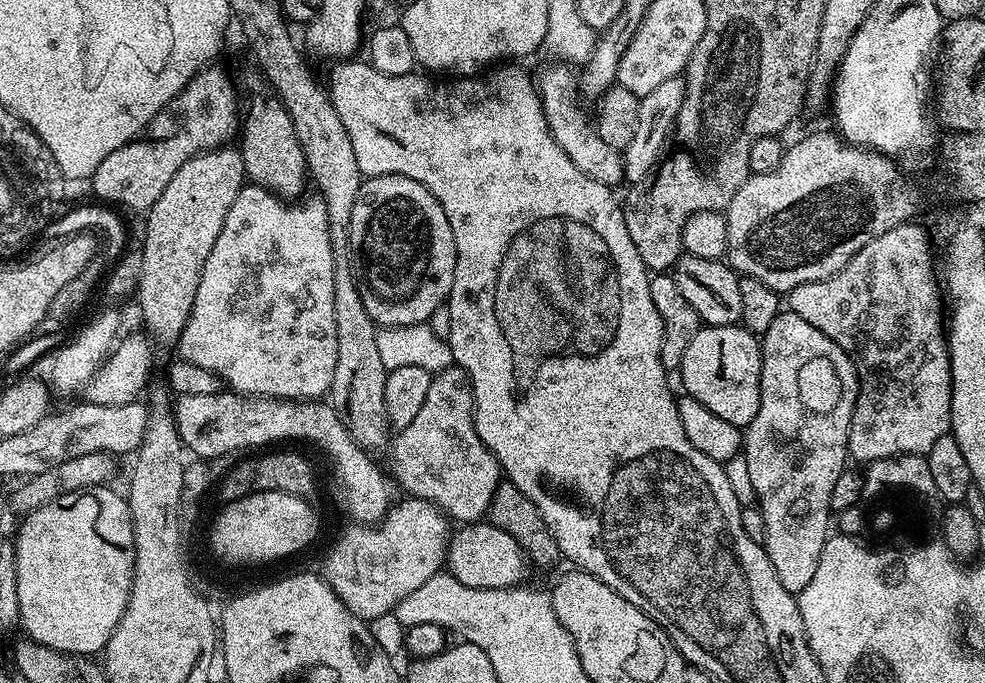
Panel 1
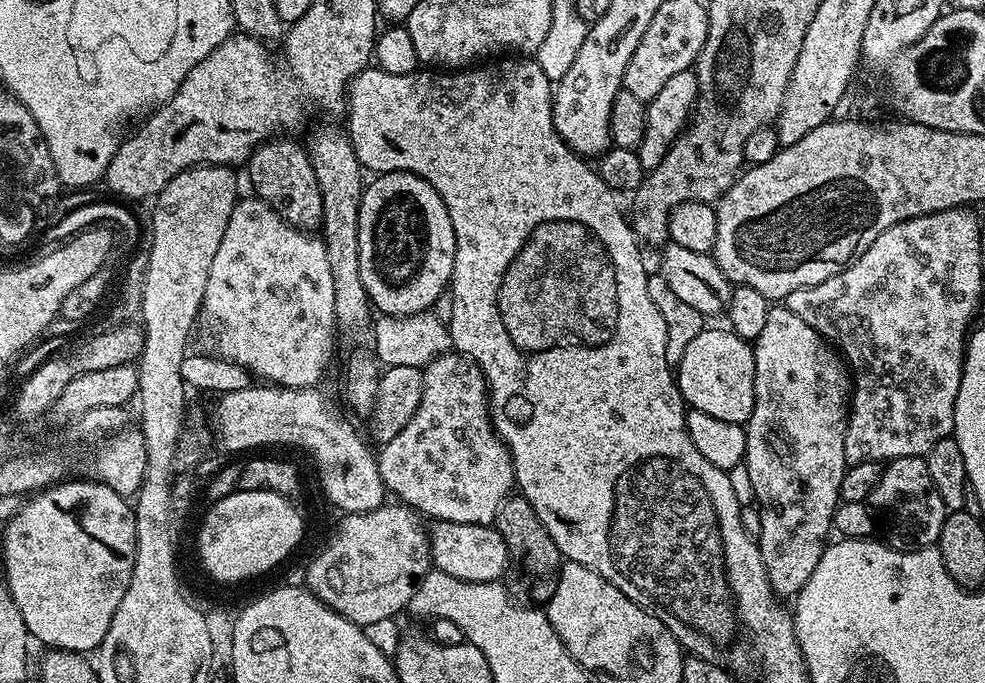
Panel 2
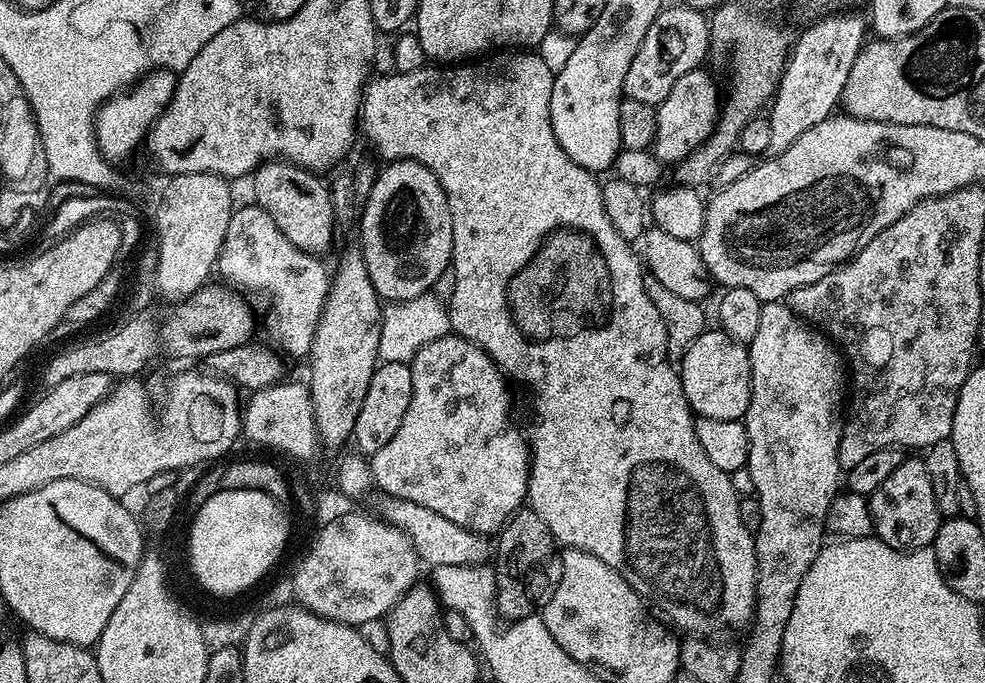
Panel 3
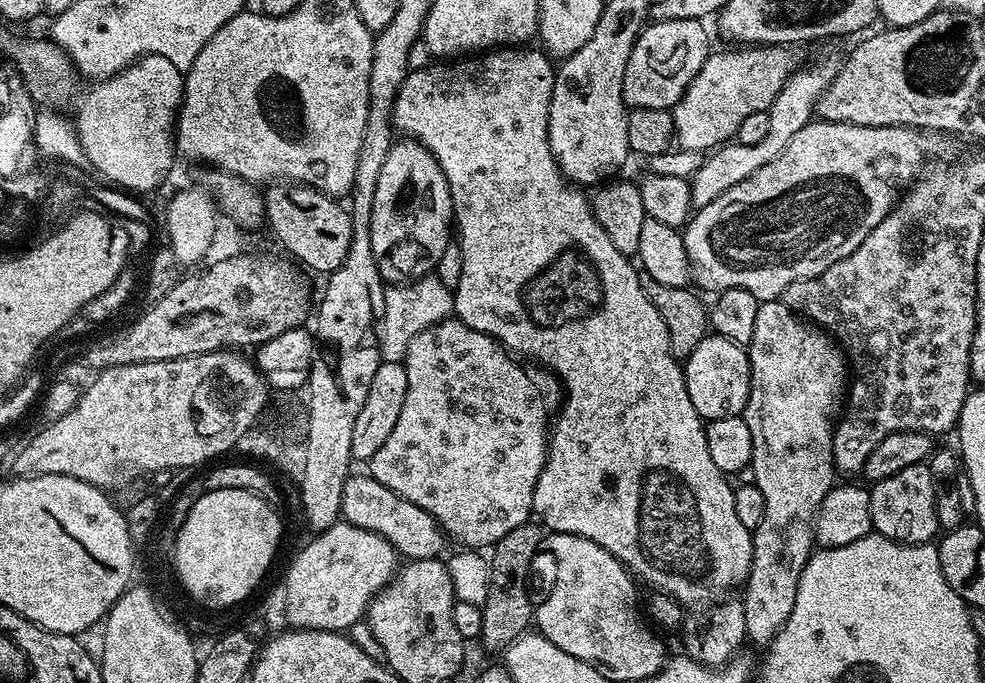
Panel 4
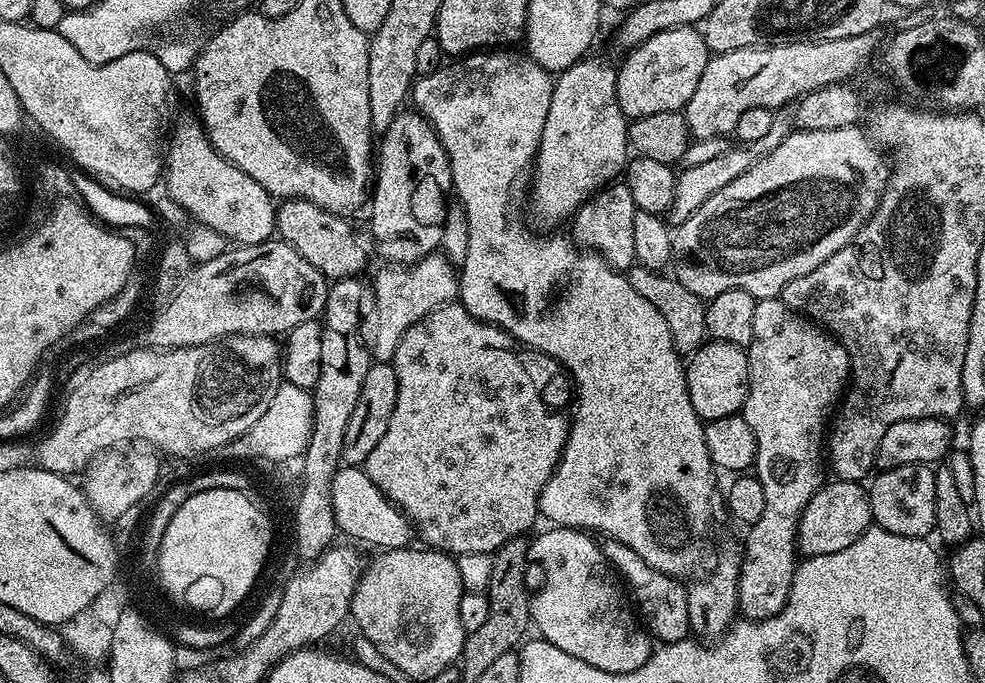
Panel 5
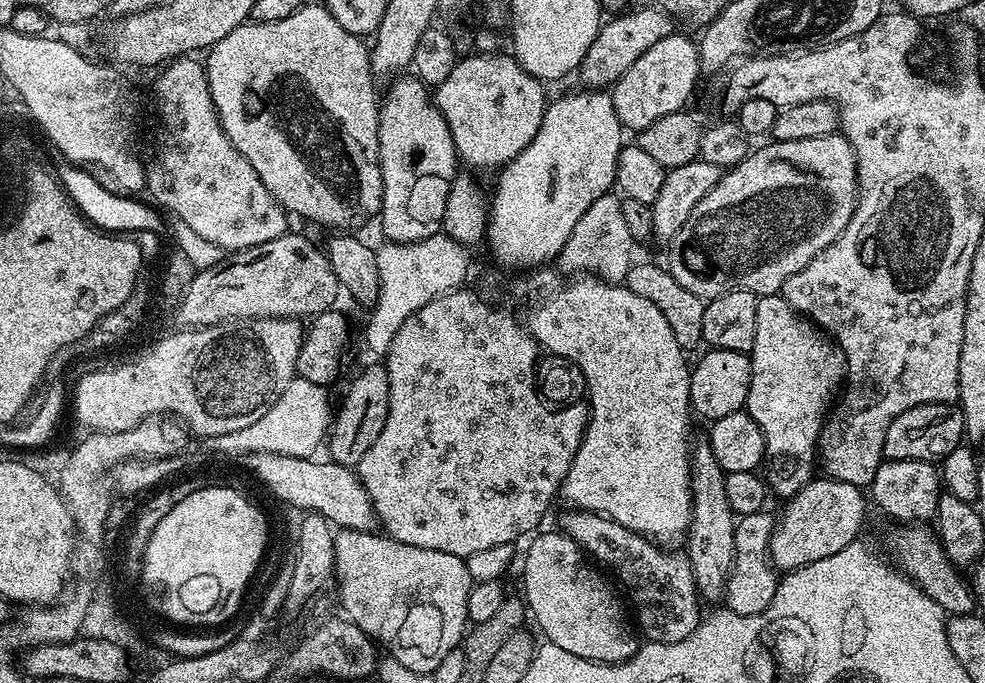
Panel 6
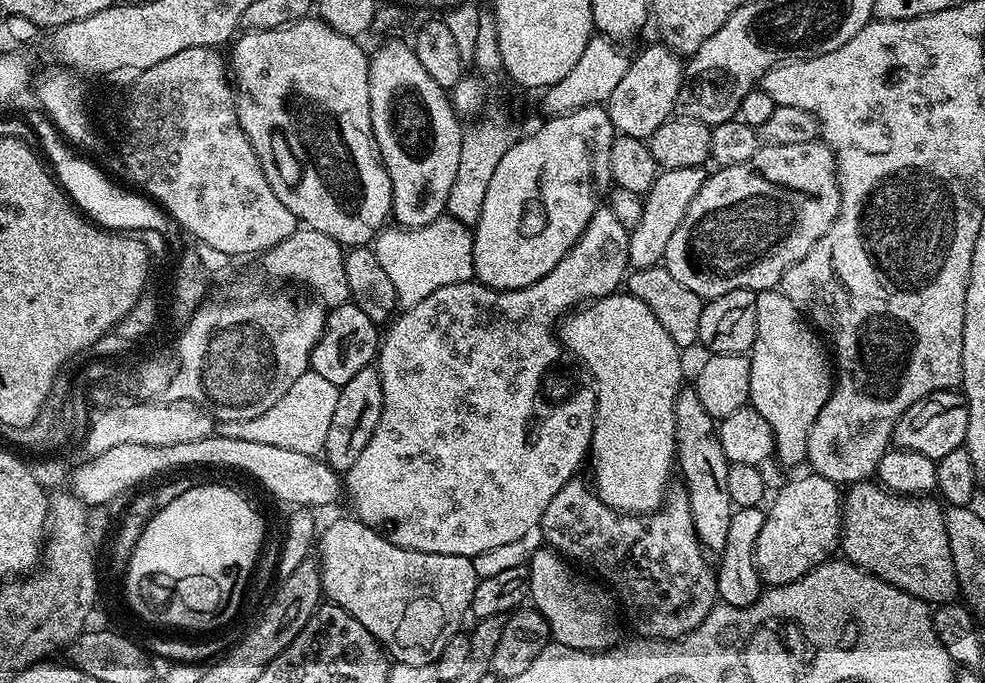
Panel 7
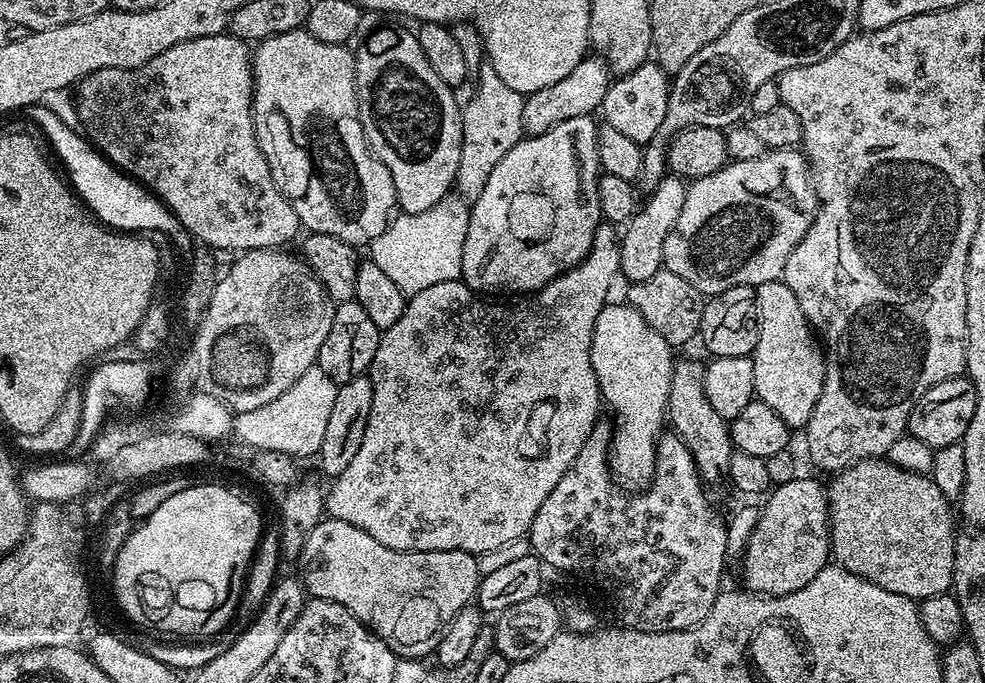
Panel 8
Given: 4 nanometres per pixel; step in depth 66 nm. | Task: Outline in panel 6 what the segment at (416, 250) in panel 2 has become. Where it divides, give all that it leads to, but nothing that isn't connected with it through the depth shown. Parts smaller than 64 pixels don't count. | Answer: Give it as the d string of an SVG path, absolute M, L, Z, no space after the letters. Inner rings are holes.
M400 74L387 85L388 93L380 100L380 125L378 126L378 159L382 174L382 202L378 213L380 228L393 244L413 244L437 235L441 231L443 210L451 182L458 173L458 157L450 126L438 110L430 95L429 85L421 82L415 74Z

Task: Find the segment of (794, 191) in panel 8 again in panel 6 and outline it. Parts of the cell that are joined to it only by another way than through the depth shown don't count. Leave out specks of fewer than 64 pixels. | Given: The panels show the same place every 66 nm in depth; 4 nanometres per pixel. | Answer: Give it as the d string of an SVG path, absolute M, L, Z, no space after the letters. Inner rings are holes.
M833 134L822 138L802 138L798 142L772 140L765 148L760 148L757 152L756 149L749 151L748 157L743 162L727 169L721 175L718 186L714 186L714 190L710 190L710 194L706 194L706 198L702 198L698 202L698 206L694 206L694 210L690 210L690 218L686 218L682 230L678 230L676 237L667 245L666 267L668 273L674 278L678 278L678 282L682 282L682 286L686 286L686 290L690 290L690 294L698 294L705 298L721 296L727 292L733 292L735 288L750 290L758 298L775 296L783 289L786 278L798 274L798 270L802 270L815 256L822 254L822 250L826 250L826 246L830 246L840 237L842 230L846 230L856 209L857 191L856 155L850 142L842 134Z

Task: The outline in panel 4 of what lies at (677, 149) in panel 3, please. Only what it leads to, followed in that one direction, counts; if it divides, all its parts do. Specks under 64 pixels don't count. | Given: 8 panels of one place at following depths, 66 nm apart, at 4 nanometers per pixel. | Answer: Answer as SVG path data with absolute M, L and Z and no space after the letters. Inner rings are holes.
M783 44L740 46L736 52L709 51L702 70L694 74L682 98L671 108L672 131L677 149L705 154L729 143L738 126L755 112L768 112L784 83L801 67L795 47Z

